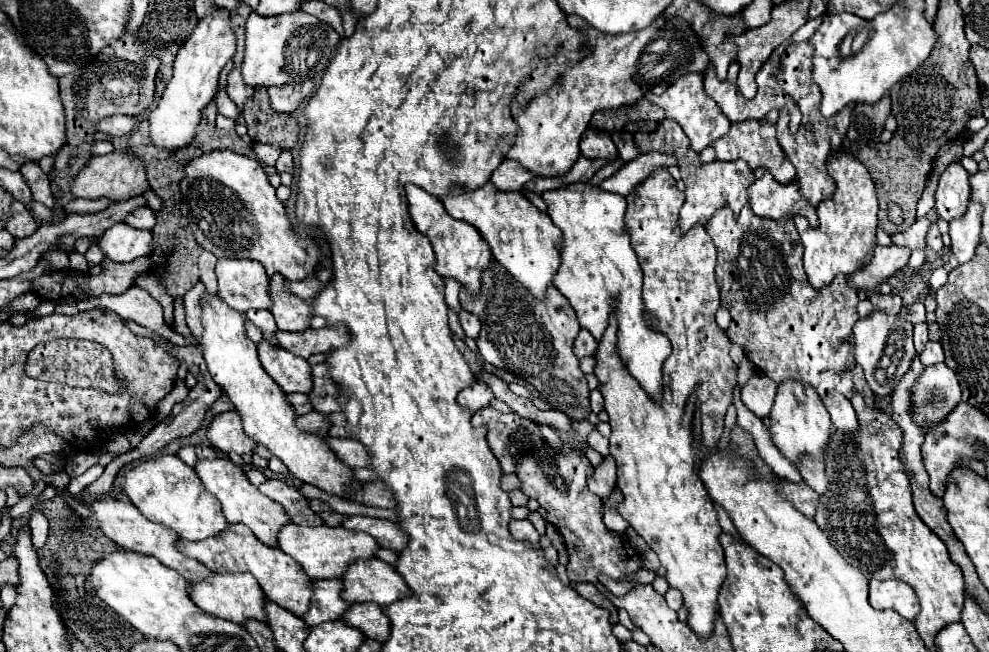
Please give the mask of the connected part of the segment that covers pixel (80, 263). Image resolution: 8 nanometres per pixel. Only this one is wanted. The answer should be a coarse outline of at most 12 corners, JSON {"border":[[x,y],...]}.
{"border":[[70,252],[70,268],[88,272],[88,262],[80,252]]}

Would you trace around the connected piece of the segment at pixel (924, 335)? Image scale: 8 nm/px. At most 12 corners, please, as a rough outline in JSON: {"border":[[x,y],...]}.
{"border":[[914,324],[914,346],[922,352],[928,342],[928,324]]}

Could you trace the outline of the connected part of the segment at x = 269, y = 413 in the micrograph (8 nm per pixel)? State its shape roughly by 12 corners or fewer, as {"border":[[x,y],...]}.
{"border":[[208,290],[200,348],[244,432],[338,496],[352,468],[294,426],[244,316]]}

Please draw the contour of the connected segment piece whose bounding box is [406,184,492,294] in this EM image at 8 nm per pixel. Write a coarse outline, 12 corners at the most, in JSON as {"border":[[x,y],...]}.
{"border":[[408,184],[414,226],[436,272],[478,294],[492,254],[478,230]]}

